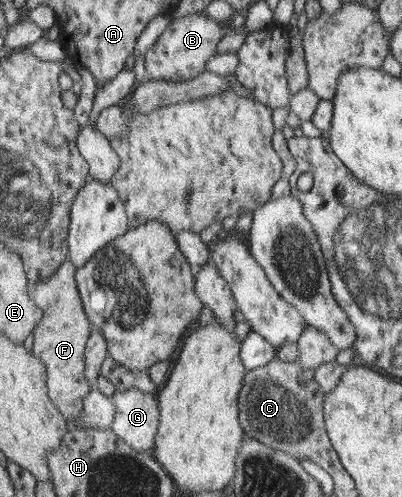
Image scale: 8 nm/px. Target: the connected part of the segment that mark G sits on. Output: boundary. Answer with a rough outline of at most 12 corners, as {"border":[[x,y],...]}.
{"border":[[130,388],[112,395],[110,430],[134,450],[153,450],[158,401]]}

